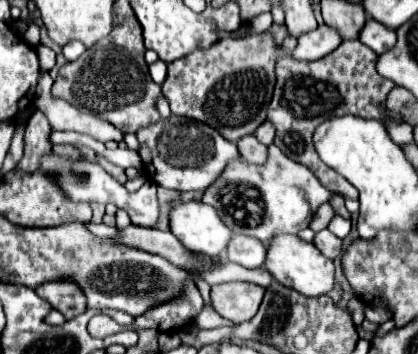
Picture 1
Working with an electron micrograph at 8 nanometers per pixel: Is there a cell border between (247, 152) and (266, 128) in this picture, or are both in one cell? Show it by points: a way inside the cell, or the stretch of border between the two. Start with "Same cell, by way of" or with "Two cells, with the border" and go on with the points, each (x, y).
Two cells, with the border (254, 135), (262, 144), (265, 144), (268, 147)

